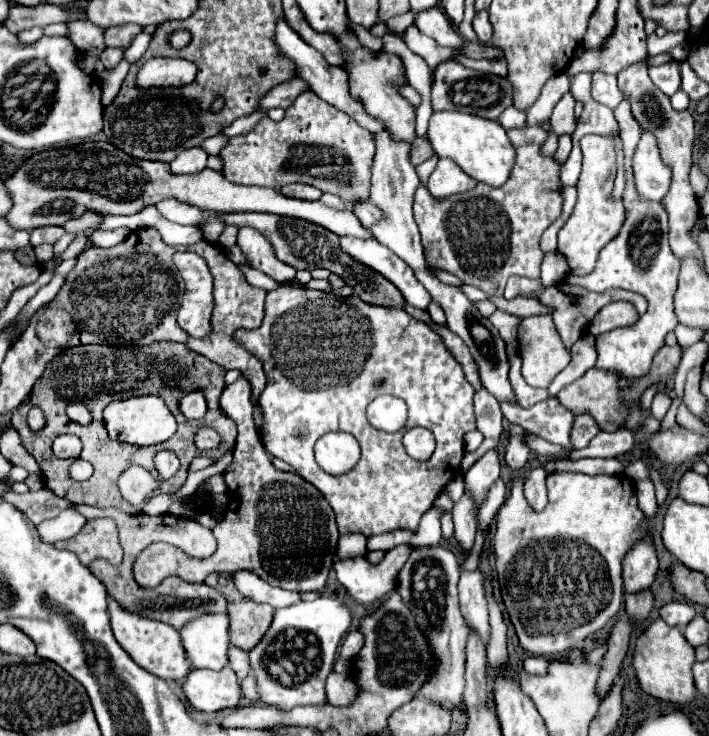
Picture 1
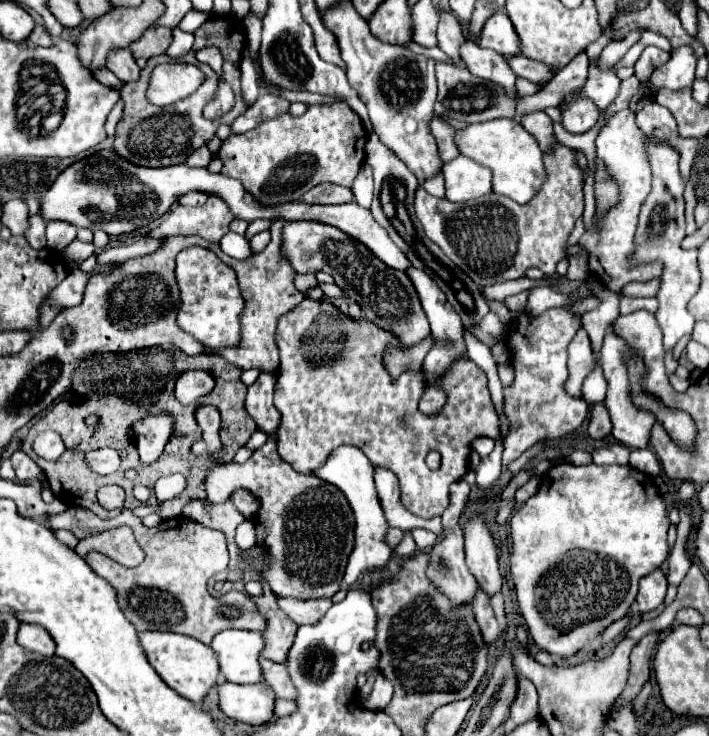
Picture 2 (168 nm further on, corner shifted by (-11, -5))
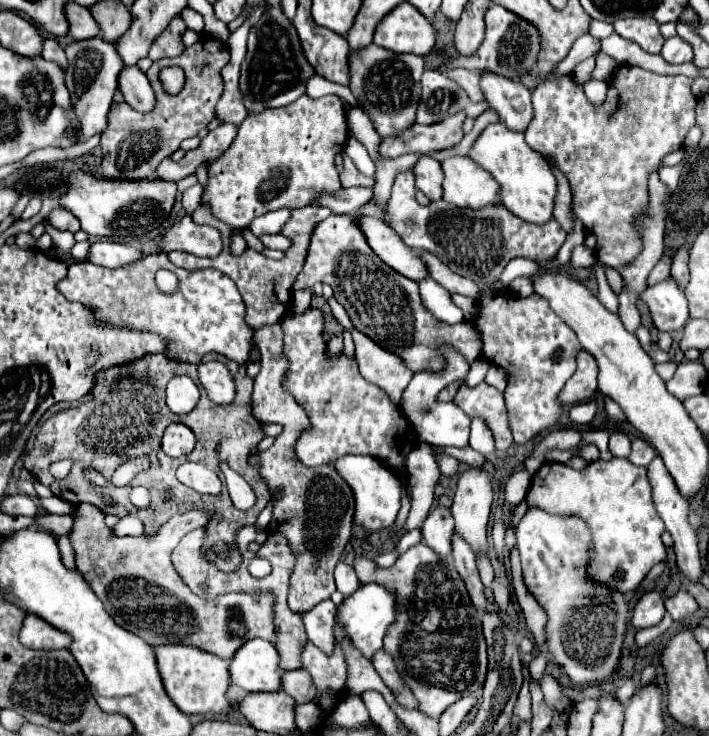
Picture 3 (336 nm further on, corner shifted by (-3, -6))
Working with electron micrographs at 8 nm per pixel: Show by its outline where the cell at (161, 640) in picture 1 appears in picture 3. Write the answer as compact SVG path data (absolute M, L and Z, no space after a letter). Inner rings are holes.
M166 644L154 646L158 672L162 676L164 688L172 702L184 714L226 714L232 704L226 700L228 682L228 660L216 658L210 652L204 652L196 646L182 646L182 644Z

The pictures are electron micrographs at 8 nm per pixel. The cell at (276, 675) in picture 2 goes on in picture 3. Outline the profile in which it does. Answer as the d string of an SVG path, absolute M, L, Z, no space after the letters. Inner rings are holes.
M286 670L282 672L282 690L296 700L296 704L312 700L312 686L308 686L308 674L304 670Z

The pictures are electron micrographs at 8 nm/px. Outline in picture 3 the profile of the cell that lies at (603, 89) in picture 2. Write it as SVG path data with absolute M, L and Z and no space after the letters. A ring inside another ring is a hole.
M592 20L592 26L590 26L590 36L592 38L596 38L596 40L602 40L602 38L606 38L606 36L610 36L614 30L612 30L612 24L604 24L604 22L596 22L596 20Z

